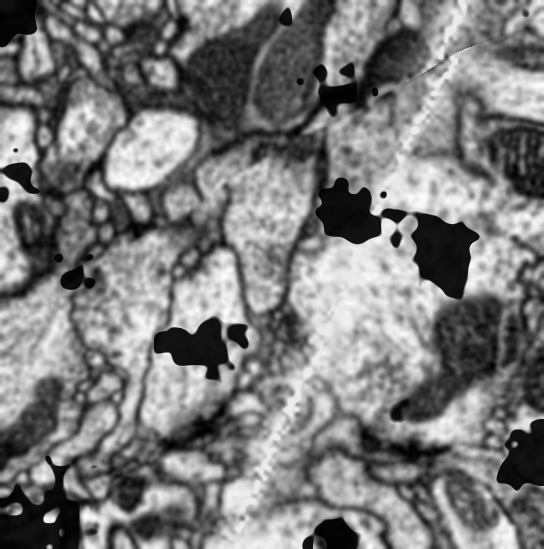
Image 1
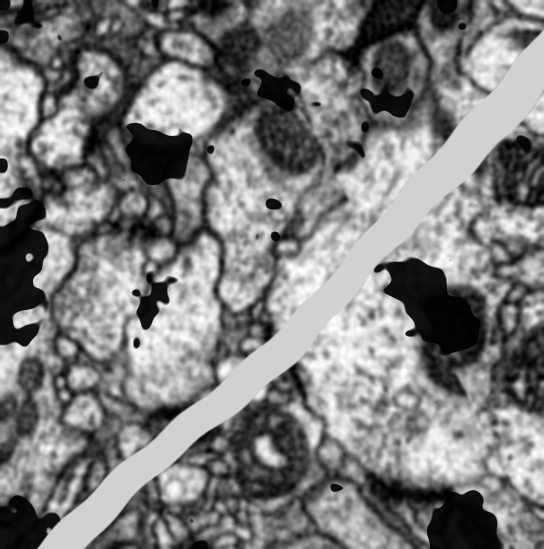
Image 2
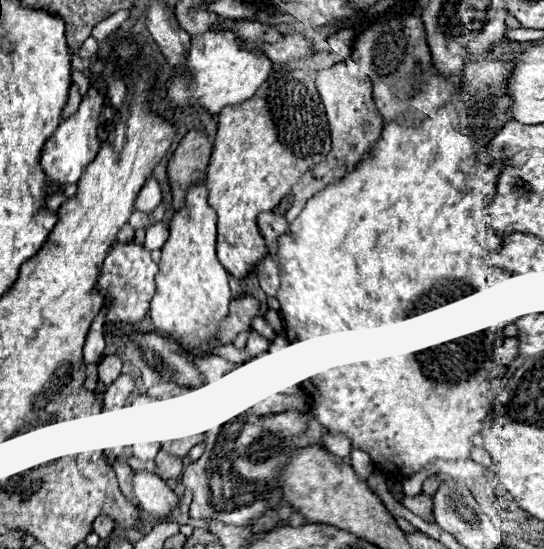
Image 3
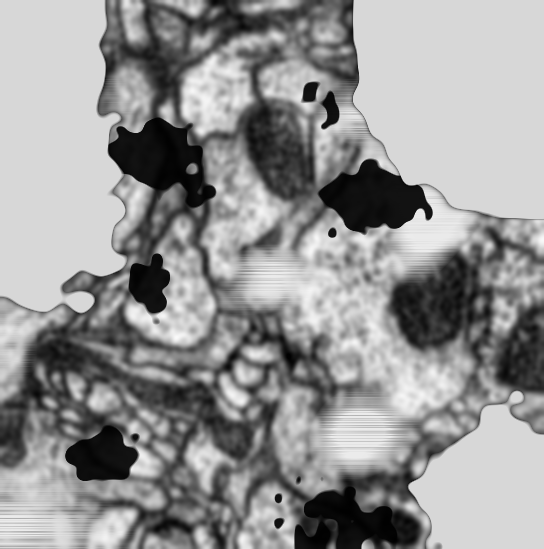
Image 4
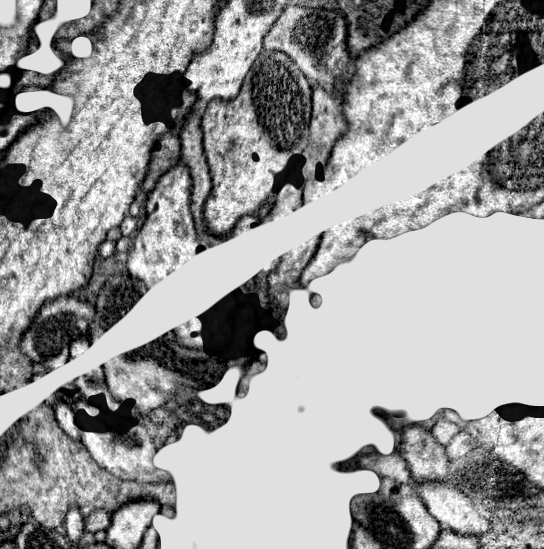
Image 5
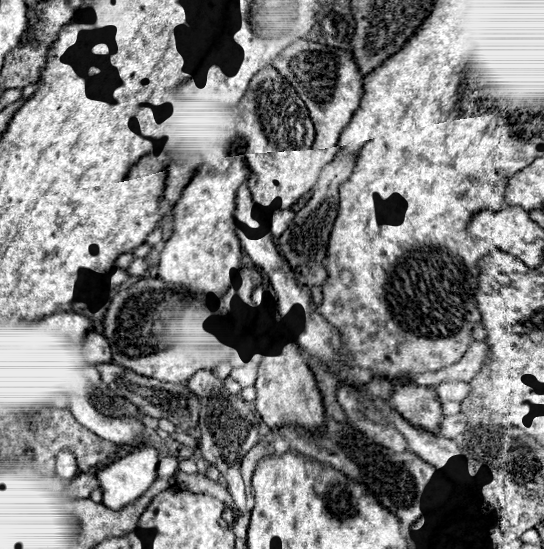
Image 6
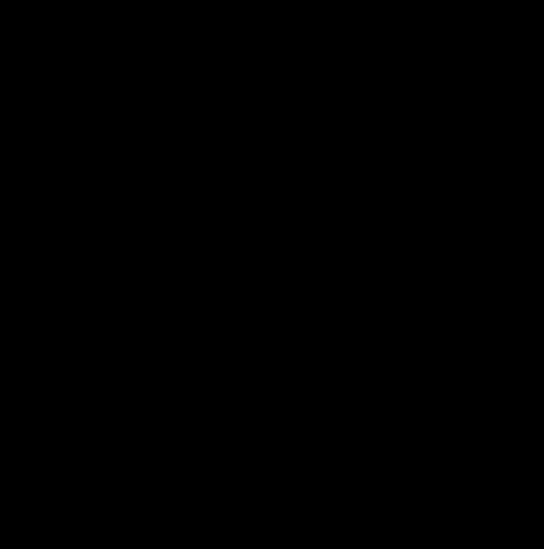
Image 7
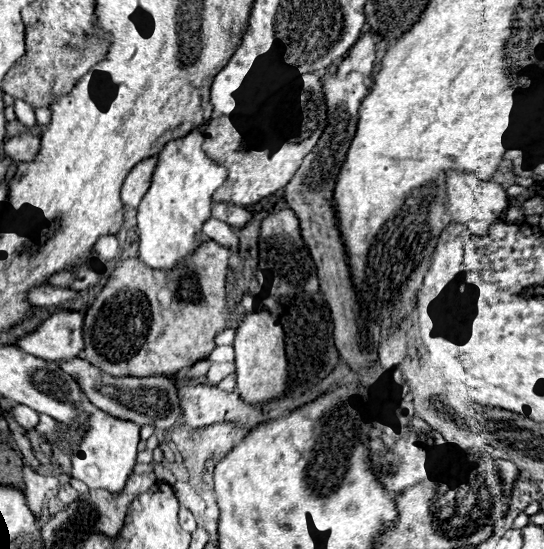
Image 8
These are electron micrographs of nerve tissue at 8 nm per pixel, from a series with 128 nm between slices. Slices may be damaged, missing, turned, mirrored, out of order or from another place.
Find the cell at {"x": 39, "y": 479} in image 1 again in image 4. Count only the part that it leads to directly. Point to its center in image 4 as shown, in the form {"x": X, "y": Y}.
{"x": 104, "y": 399}

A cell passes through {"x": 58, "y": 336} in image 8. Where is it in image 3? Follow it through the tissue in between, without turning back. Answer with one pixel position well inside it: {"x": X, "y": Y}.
{"x": 109, "y": 369}

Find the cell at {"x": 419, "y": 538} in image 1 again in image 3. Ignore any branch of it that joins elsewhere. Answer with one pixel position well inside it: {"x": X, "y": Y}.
{"x": 327, "y": 489}

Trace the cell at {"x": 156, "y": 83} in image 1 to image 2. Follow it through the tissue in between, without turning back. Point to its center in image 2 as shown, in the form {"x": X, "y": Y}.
{"x": 190, "y": 46}

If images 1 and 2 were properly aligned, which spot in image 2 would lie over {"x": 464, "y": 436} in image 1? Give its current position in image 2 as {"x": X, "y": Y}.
{"x": 477, "y": 483}

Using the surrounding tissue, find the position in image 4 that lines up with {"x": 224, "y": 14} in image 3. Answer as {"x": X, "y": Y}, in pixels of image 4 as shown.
{"x": 205, "y": 50}

